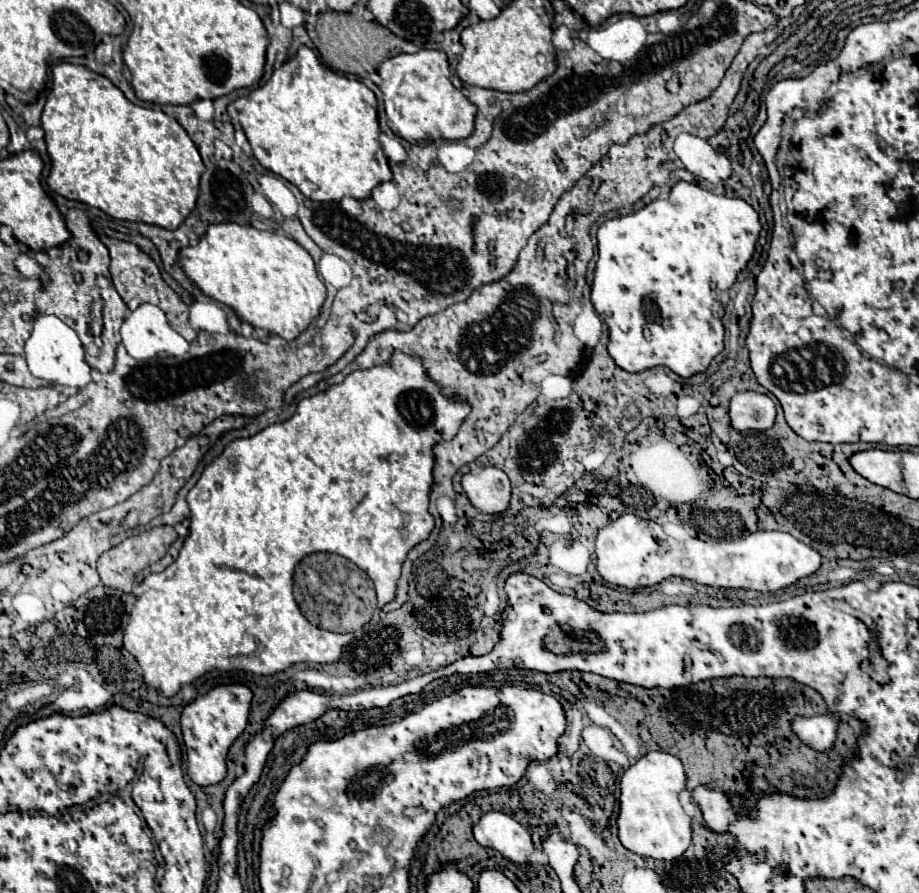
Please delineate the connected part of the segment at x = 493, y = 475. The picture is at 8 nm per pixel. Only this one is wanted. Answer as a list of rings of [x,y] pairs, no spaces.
[[[486,466],[482,470],[464,474],[462,488],[472,506],[484,514],[504,512],[510,504],[510,480],[500,468]]]

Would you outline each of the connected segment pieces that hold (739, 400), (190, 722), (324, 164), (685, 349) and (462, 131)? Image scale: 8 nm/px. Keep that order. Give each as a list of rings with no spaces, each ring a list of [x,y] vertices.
[[[738,392],[730,404],[734,430],[768,430],[776,420],[776,406],[770,396],[760,392]]]
[[[228,684],[228,686],[216,686],[214,690],[206,692],[204,696],[196,698],[192,704],[184,708],[180,724],[188,756],[188,776],[194,784],[212,786],[226,778],[228,748],[246,728],[250,700],[252,692],[246,686]]]
[[[302,46],[292,60],[274,70],[266,84],[234,100],[228,106],[228,114],[240,122],[254,158],[266,170],[294,184],[310,200],[340,202],[344,196],[366,200],[378,184],[392,180],[388,158],[378,142],[380,127],[374,92],[360,80],[346,78],[324,66],[308,46]]]
[[[678,182],[668,196],[634,214],[606,220],[596,232],[598,260],[590,298],[608,326],[608,352],[614,362],[626,372],[666,366],[680,378],[706,372],[712,358],[724,350],[724,306],[716,300],[716,294],[728,290],[746,268],[760,228],[758,214],[744,200],[720,196],[690,182]]]
[[[420,50],[416,54],[398,54],[380,64],[380,90],[384,94],[386,114],[396,136],[410,144],[428,144],[430,140],[462,140],[474,130],[476,106],[452,86],[446,54],[440,50]]]

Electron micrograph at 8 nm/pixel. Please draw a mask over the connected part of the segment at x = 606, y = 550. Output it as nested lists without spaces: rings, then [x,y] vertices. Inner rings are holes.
[[[622,514],[604,528],[596,538],[598,572],[612,586],[644,588],[664,578],[682,576],[698,584],[718,588],[748,588],[758,592],[776,592],[796,580],[814,574],[822,556],[786,532],[754,532],[740,540],[705,541],[700,538],[674,540],[660,524],[636,514]]]

